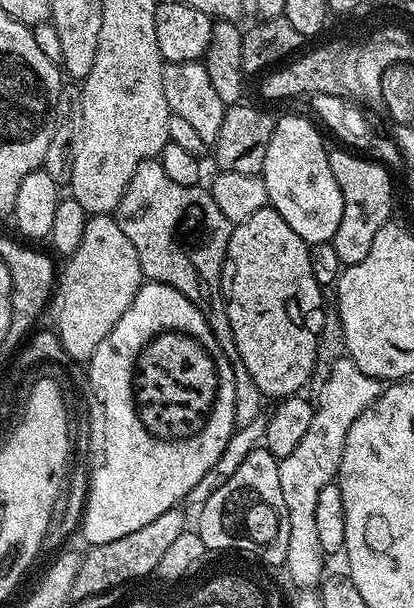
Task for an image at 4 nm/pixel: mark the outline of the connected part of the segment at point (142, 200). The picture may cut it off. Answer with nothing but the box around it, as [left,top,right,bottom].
[116,161,264,427]

